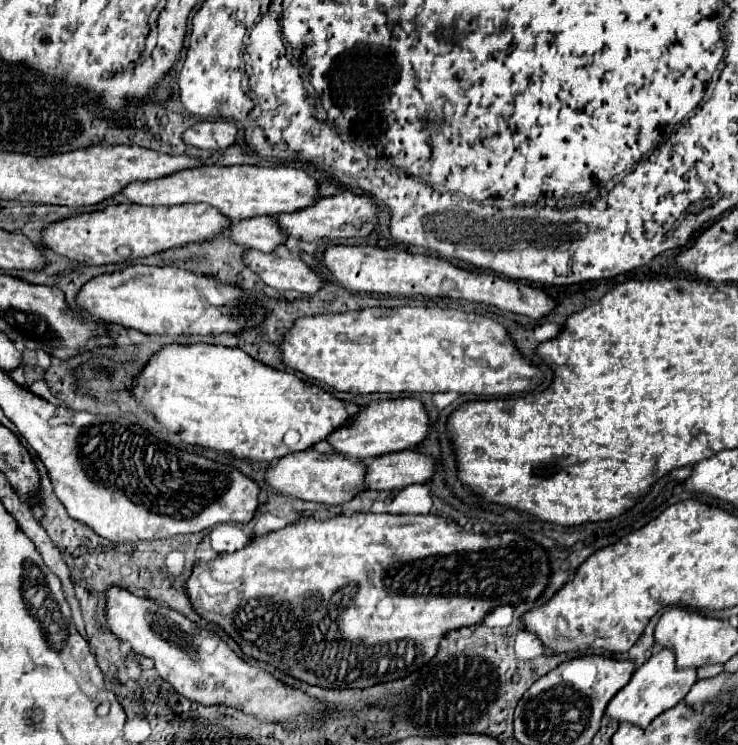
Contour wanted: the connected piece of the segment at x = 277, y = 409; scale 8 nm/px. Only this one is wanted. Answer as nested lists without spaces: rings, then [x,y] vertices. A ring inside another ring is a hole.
[[[213,344],[163,346],[161,352],[157,352],[149,360],[145,370],[137,378],[133,394],[147,410],[153,412],[153,416],[167,430],[179,434],[183,442],[261,462],[279,460],[281,456],[287,456],[287,452],[309,450],[351,420],[345,410],[345,404],[323,388],[307,384],[291,372],[273,370],[253,360],[239,348],[225,348]]]

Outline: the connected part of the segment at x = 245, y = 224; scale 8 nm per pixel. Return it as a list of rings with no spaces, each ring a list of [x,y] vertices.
[[[257,216],[235,222],[229,228],[229,236],[245,248],[255,248],[261,252],[273,252],[277,246],[287,242],[287,234],[279,226],[277,216]]]

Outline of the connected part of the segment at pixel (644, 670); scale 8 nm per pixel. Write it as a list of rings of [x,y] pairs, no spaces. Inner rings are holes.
[[[657,648],[657,650],[659,652],[655,652],[643,666],[639,666],[635,670],[633,678],[629,680],[629,684],[625,688],[621,688],[621,692],[617,692],[617,696],[609,702],[609,706],[607,706],[609,718],[615,718],[617,722],[629,722],[629,724],[645,728],[661,712],[679,704],[687,696],[691,686],[697,682],[695,668],[677,668],[675,666],[673,648]]]

